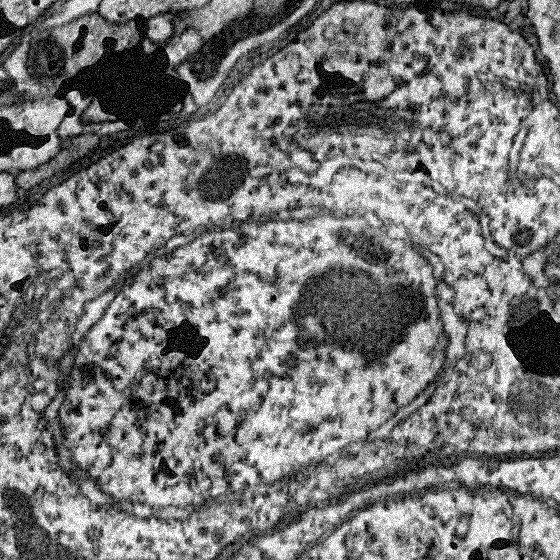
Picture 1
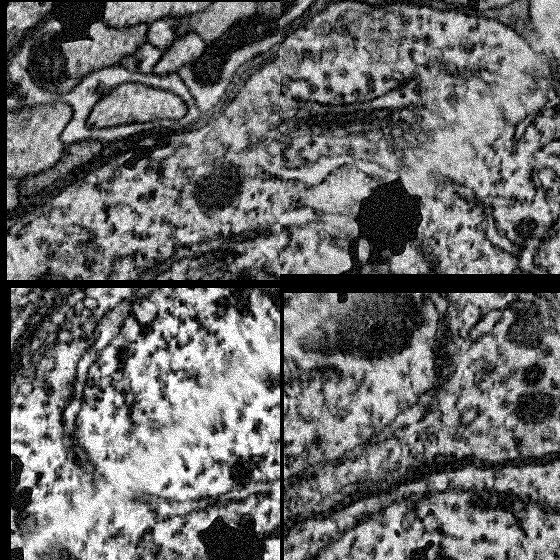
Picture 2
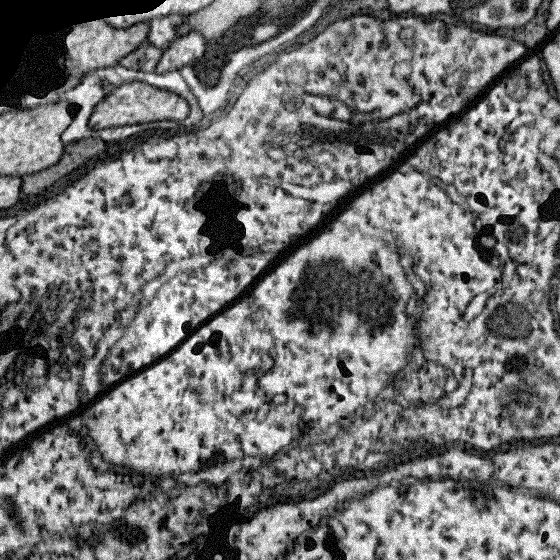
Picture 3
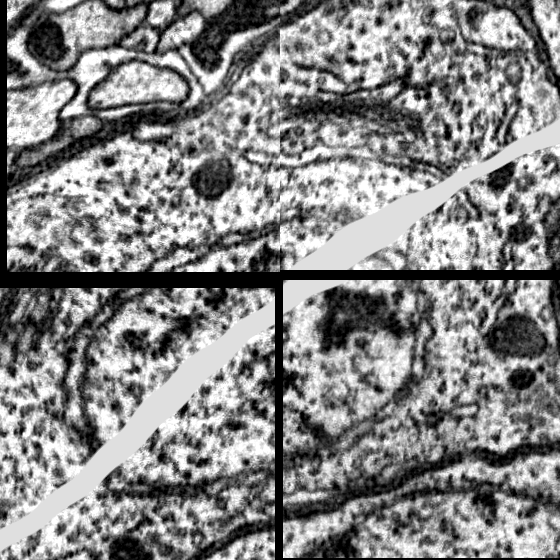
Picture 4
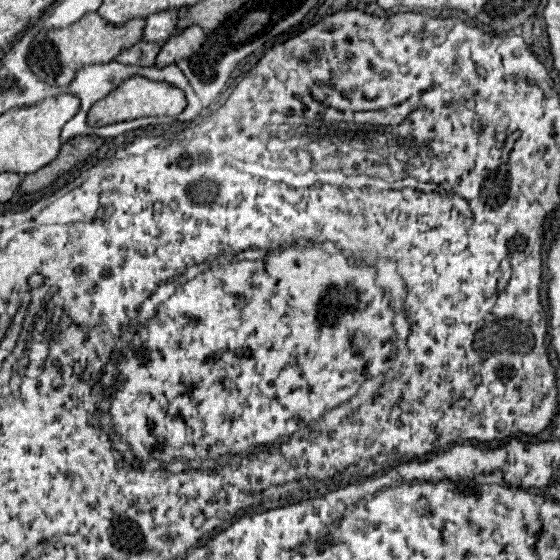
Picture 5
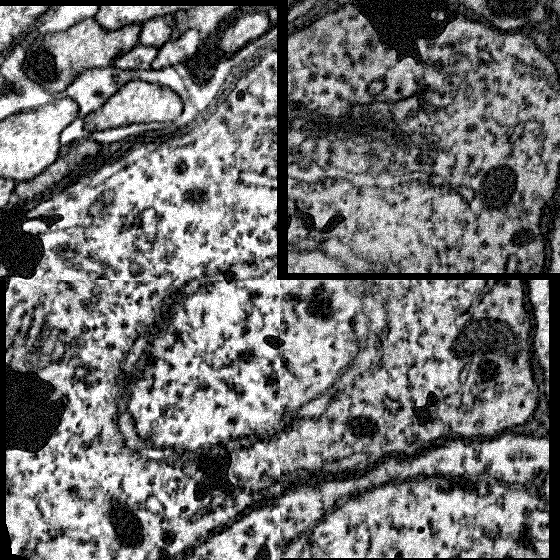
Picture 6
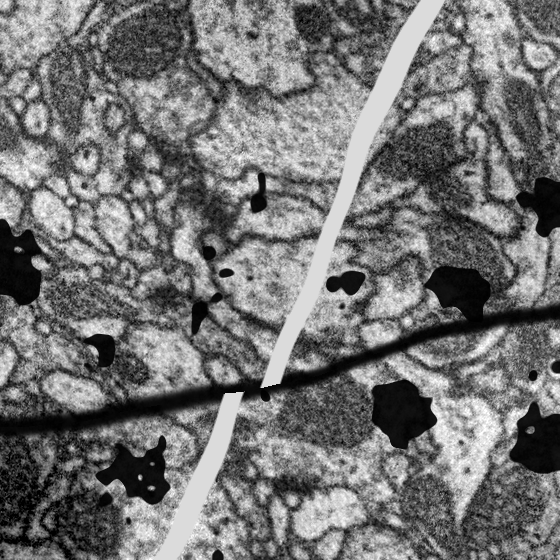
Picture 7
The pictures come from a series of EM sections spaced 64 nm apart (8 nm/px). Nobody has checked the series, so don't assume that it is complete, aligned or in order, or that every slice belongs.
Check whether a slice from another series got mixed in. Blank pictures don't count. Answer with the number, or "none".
7

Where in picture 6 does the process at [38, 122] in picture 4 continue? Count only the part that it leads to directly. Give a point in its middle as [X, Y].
[20, 148]

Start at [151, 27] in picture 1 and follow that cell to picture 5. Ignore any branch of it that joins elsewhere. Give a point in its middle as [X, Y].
[159, 29]

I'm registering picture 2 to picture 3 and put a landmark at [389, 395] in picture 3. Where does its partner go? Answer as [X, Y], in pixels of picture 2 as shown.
[403, 411]

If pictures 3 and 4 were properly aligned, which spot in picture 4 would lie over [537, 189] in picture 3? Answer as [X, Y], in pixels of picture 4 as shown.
[543, 187]

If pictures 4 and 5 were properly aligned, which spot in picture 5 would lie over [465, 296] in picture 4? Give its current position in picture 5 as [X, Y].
[458, 292]

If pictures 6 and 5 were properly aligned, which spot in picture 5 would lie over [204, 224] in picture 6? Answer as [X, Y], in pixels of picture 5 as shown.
[208, 219]

